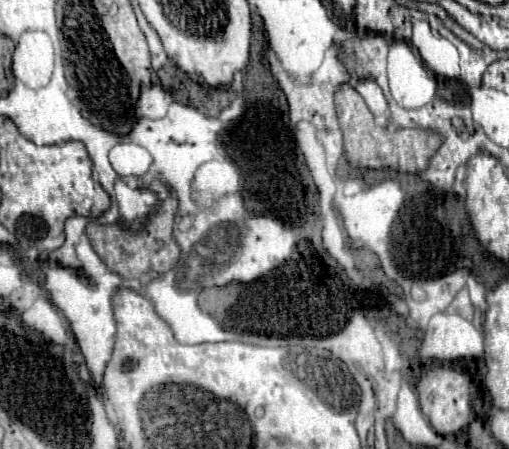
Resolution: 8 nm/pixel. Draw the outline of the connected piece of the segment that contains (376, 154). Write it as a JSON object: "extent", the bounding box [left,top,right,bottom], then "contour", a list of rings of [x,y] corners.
{"extent":[335,83,443,173],"contour":[[[349,83],[339,85],[335,91],[335,107],[343,131],[345,153],[349,163],[355,167],[389,167],[405,173],[421,173],[429,165],[429,157],[443,143],[443,137],[429,129],[395,129],[391,133],[387,127],[379,127],[373,113],[365,105],[365,99]]]}

